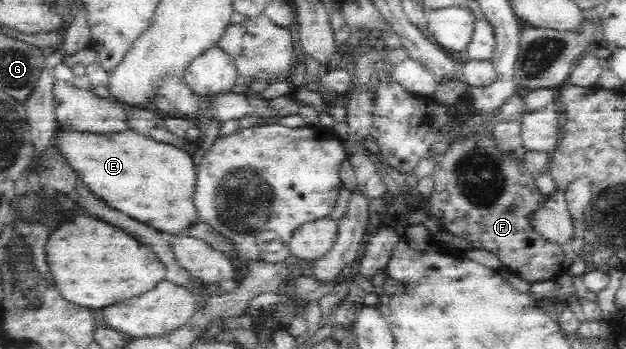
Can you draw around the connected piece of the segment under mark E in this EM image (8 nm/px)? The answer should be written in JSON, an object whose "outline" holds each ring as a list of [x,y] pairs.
{"outline":[[[62,129],[53,142],[86,188],[110,208],[148,224],[168,238],[198,224],[192,201],[197,170],[187,149],[158,142],[132,129],[117,133]]]}

